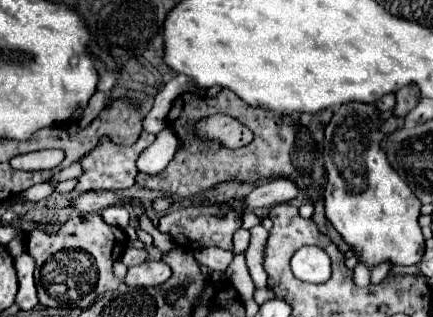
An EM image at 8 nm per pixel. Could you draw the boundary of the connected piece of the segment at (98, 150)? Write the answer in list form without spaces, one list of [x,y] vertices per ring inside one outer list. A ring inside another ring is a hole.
[[[143,131],[138,140],[131,146],[115,145],[113,141],[103,141],[103,145],[97,145],[89,155],[85,155],[81,159],[83,167],[87,169],[77,183],[77,191],[85,193],[85,191],[117,191],[117,189],[129,189],[131,185],[135,185],[135,177],[137,177],[138,169],[136,161],[141,151],[147,148],[155,140],[155,135]]]

